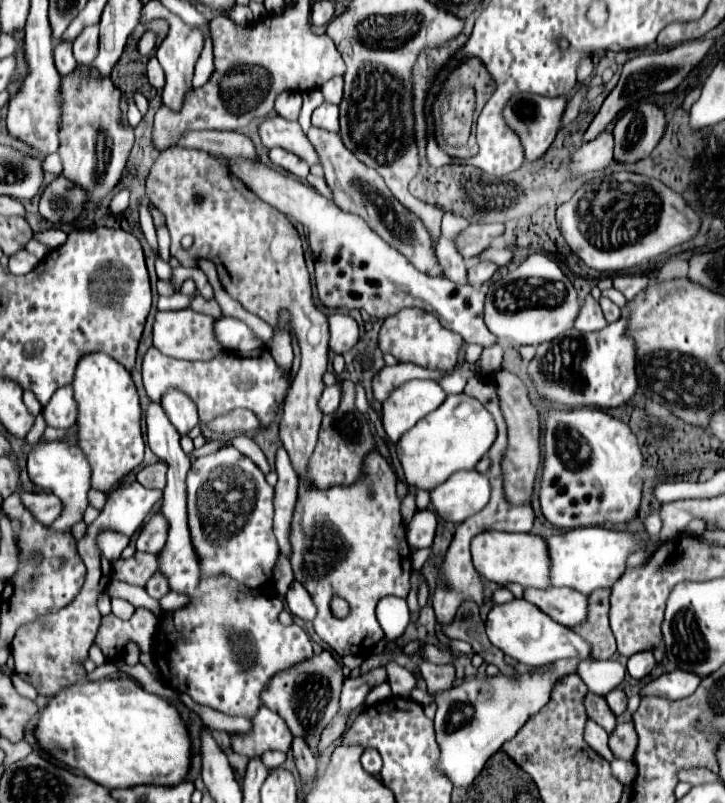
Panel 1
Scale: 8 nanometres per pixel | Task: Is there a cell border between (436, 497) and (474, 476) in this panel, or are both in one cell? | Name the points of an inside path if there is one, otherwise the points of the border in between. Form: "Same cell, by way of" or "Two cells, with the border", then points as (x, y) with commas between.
Same cell, by way of (441, 503)

